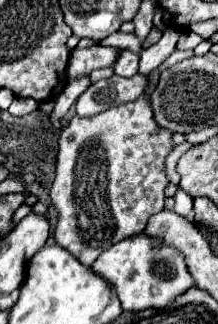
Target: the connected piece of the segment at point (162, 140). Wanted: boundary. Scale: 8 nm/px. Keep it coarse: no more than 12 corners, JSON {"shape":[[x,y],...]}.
{"shape":[[180,30],[140,52],[134,102],[60,134],[56,242],[84,266],[164,210],[176,144],[152,72]]}

